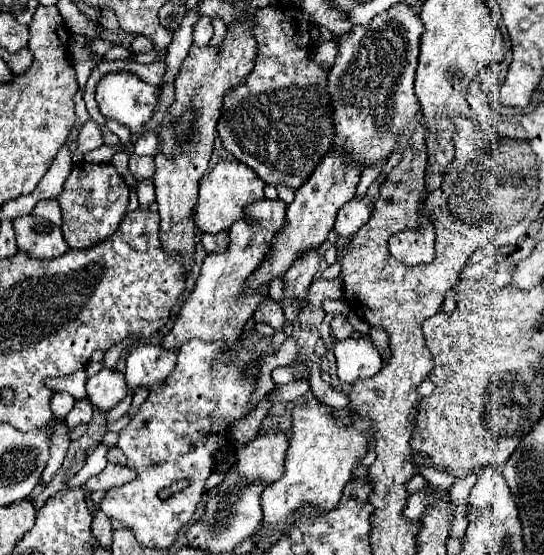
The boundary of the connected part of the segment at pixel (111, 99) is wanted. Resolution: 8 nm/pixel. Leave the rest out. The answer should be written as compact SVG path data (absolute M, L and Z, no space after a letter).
M111 72L99 80L95 100L105 118L113 118L113 120L121 122L123 126L127 126L131 132L139 132L141 126L145 122L149 122L151 112L157 104L155 92L157 92L155 86L149 86L147 82L143 82L139 76L135 76L131 72Z

